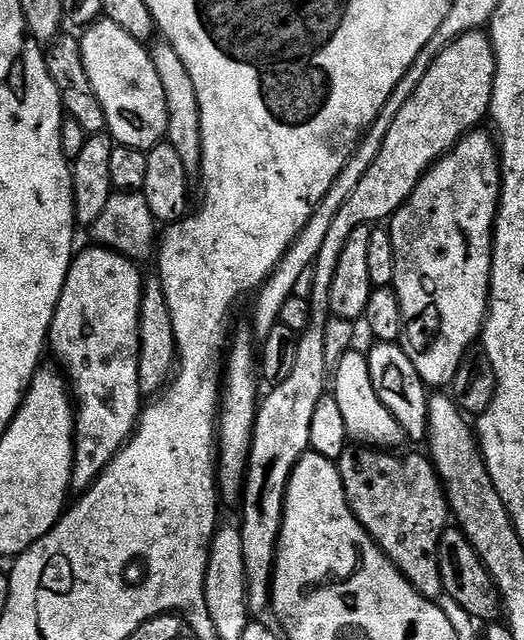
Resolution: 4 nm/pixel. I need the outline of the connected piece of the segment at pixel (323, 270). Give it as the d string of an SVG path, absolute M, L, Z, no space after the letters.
M482 30L468 32L436 56L432 68L428 68L408 104L404 104L404 108L396 114L396 120L392 120L392 128L380 146L380 156L376 156L372 168L364 174L364 180L356 184L356 192L352 192L348 204L344 204L344 208L336 214L336 220L332 220L332 228L328 228L328 237L324 239L309 279L310 326L299 333L300 348L296 352L292 376L273 387L267 398L265 395L261 399L258 418L254 422L250 464L246 468L244 483L246 520L240 524L251 615L262 616L265 610L271 609L278 541L282 535L290 478L298 461L310 450L312 416L328 392L332 368L328 364L328 355L324 353L324 336L331 317L332 280L336 276L336 264L340 264L340 256L348 244L348 236L352 236L356 228L382 224L393 218L430 167L454 149L462 137L483 125L482 117L485 119L490 112L497 67L494 45L490 43L489 33Z

